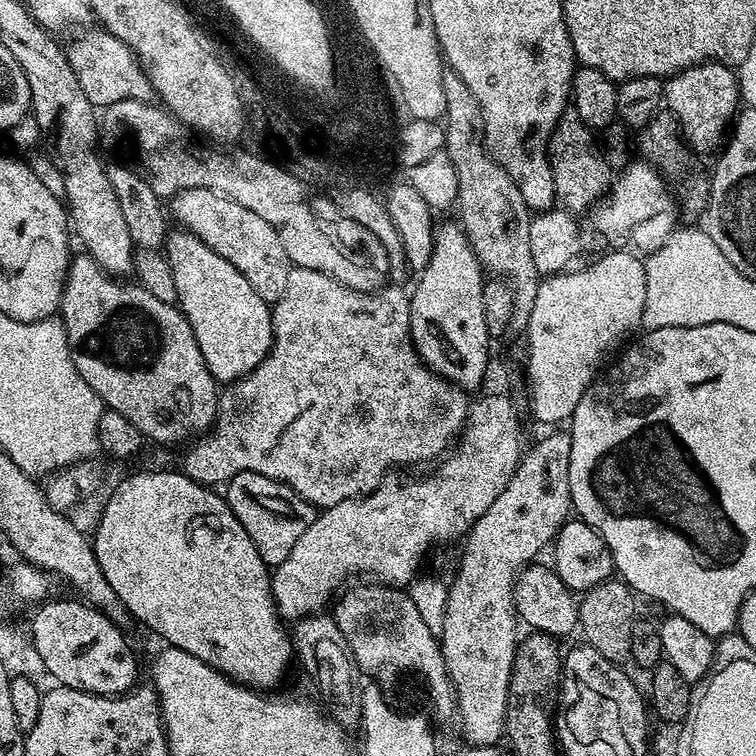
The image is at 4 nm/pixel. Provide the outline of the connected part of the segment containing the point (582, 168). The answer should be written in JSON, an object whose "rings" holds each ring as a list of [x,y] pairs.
{"rings":[[[565,110],[560,115],[560,121],[556,123],[556,128],[548,139],[547,153],[554,174],[556,199],[562,202],[567,211],[581,214],[592,203],[593,207],[611,188],[614,170],[606,162],[597,133],[578,118],[575,110]]]}

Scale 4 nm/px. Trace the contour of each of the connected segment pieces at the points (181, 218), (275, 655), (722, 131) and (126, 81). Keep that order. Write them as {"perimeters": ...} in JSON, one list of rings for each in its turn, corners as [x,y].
{"perimeters":[[[[182,190],[177,196],[171,197],[170,216],[175,223],[176,220],[180,223],[177,225],[183,226],[206,246],[210,246],[210,250],[214,250],[214,254],[222,254],[222,258],[226,258],[226,262],[230,262],[244,275],[246,282],[250,282],[250,286],[254,286],[254,290],[258,290],[258,298],[262,298],[270,306],[275,306],[282,298],[282,294],[286,294],[286,278],[290,278],[290,270],[294,266],[286,258],[286,250],[282,246],[282,241],[278,239],[278,230],[274,230],[274,226],[270,226],[270,222],[258,218],[258,214],[254,214],[254,210],[246,210],[246,206],[238,206],[238,202],[218,194],[214,190]]],[[[183,471],[176,472],[136,472],[128,476],[116,488],[116,493],[104,504],[104,513],[96,524],[96,536],[91,537],[92,549],[98,558],[98,566],[102,566],[102,574],[106,574],[106,582],[110,582],[110,590],[118,594],[122,606],[128,611],[133,621],[141,620],[152,632],[157,632],[164,639],[165,645],[186,650],[186,654],[194,654],[194,658],[202,658],[216,671],[223,676],[229,676],[238,684],[246,684],[249,688],[257,690],[272,690],[276,683],[288,672],[288,663],[293,663],[294,649],[292,637],[285,621],[277,611],[275,598],[272,596],[272,578],[269,565],[262,562],[250,534],[234,518],[227,499],[220,496],[219,491],[211,487],[194,482],[190,477],[185,476]]],[[[715,62],[690,66],[664,80],[664,104],[667,111],[676,115],[680,131],[693,153],[708,152],[720,139],[720,143],[725,139],[741,107],[737,73],[729,65]]],[[[103,30],[88,32],[80,36],[72,45],[67,45],[68,61],[78,74],[78,86],[86,90],[86,98],[90,98],[93,106],[107,106],[123,100],[153,99],[152,84],[148,75],[141,68],[139,60],[117,36]]]]}

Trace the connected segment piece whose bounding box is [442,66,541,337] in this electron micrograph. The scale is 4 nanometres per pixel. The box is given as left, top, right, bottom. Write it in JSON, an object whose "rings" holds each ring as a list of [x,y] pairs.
{"rings":[[[447,66],[442,72],[442,91],[446,99],[442,127],[447,154],[458,174],[458,220],[485,271],[498,278],[508,278],[512,285],[514,311],[510,316],[507,335],[521,337],[527,333],[530,313],[534,310],[541,281],[530,251],[529,222],[532,212],[513,179],[488,155],[484,145],[484,119],[478,100],[457,72]]]}

